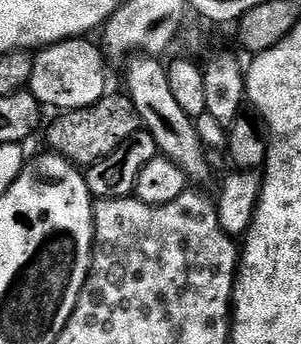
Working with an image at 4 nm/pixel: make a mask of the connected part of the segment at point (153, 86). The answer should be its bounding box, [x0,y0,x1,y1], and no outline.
[126,57,210,180]

